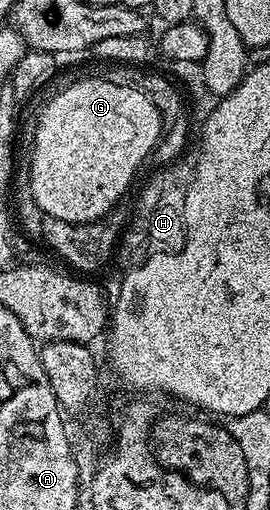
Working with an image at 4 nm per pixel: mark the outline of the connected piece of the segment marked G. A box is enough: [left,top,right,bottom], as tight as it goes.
[28,77,161,225]

